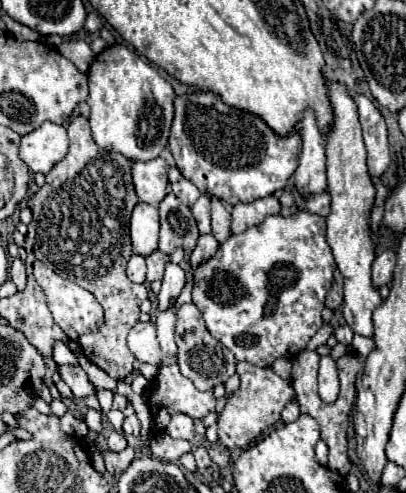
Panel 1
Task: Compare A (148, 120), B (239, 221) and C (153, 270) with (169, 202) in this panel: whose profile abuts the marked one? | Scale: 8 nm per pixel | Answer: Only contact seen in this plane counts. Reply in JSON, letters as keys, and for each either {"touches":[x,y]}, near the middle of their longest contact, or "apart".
{"A":"apart","B":"apart","C":{"touches":[163,251]}}

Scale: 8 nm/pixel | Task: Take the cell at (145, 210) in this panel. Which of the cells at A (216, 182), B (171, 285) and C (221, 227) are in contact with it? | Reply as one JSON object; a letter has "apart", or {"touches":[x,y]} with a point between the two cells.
{"A":"apart","B":"apart","C":"apart"}

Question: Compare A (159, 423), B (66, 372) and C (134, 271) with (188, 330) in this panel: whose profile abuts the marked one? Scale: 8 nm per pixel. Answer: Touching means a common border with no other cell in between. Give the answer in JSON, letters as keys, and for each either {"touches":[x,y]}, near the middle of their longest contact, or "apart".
{"A":{"touches":[190,379]},"B":"apart","C":"apart"}

